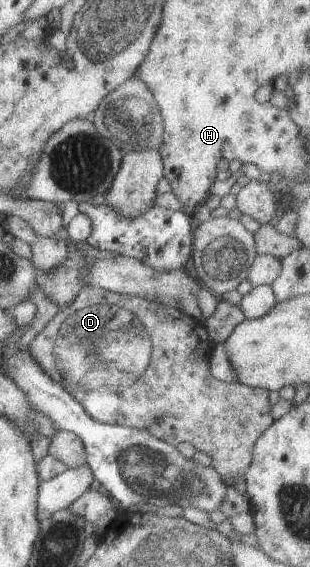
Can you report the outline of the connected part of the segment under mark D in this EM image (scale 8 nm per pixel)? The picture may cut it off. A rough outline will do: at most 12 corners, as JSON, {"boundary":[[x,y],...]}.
{"boundary":[[86,285],[28,348],[92,420],[234,487],[274,423],[205,325]]}

